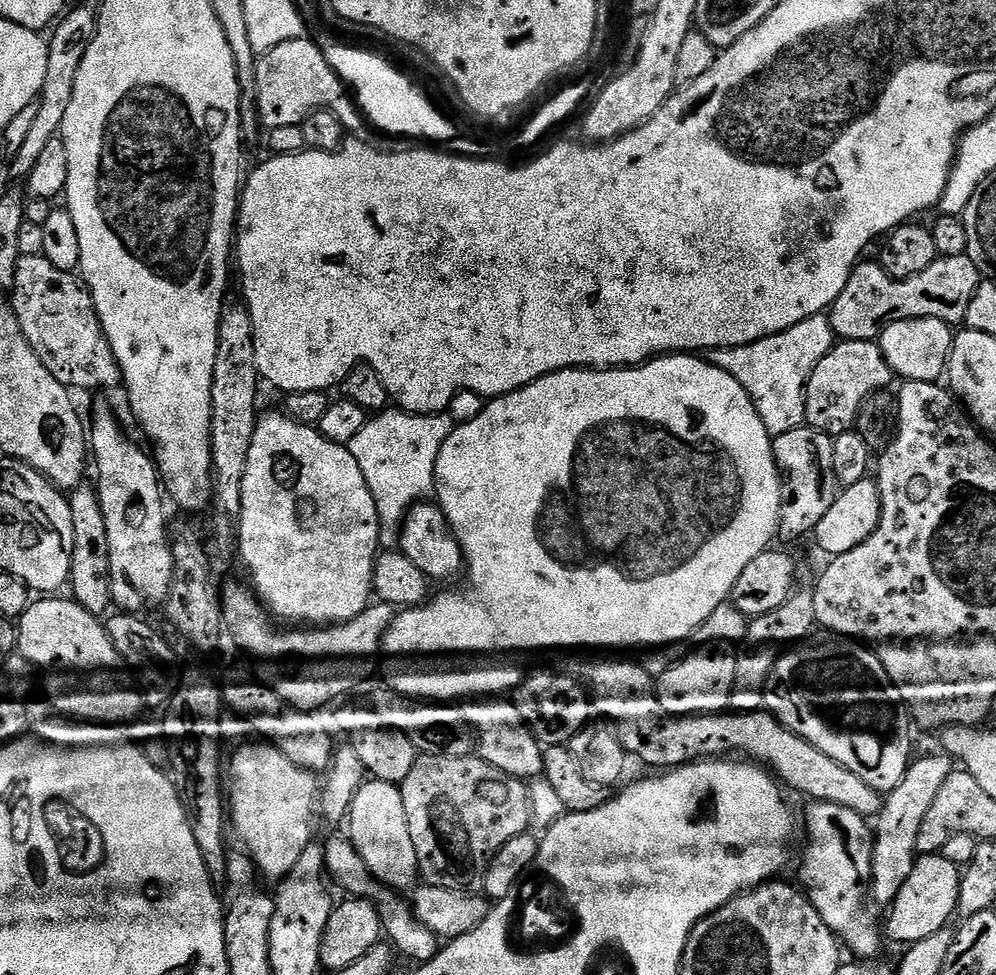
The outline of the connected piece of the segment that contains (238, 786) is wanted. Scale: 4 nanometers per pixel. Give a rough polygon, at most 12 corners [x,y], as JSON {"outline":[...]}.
{"outline":[[267,742],[232,756],[230,828],[284,879],[313,843],[318,780]]}

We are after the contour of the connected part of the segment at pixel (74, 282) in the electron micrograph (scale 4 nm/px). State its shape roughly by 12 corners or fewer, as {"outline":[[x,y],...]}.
{"outline":[[21,255],[22,334],[69,390],[120,367],[79,275]]}

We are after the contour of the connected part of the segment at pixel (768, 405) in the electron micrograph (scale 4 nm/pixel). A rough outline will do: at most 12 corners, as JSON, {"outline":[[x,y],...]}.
{"outline":[[827,315],[709,364],[750,394],[769,436],[805,427],[806,386],[832,349]]}

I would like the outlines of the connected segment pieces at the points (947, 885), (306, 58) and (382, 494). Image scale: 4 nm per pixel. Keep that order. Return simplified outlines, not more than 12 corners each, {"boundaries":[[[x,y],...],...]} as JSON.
{"boundaries":[[[943,854],[917,859],[890,906],[914,945],[953,923],[961,869]],[[308,39],[259,57],[254,103],[268,130],[327,110],[366,120]],[[448,414],[373,415],[346,445],[380,543],[435,493]]]}

